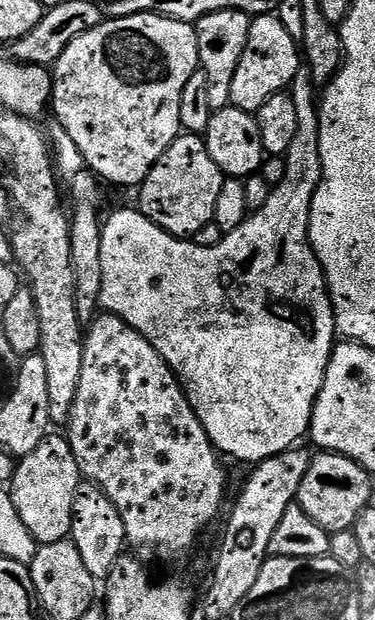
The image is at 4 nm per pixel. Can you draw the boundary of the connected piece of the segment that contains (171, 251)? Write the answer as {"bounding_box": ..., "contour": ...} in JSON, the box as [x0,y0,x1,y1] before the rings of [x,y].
{"bounding_box":[99,68,338,464],"contour":[[[302,68],[295,76],[291,87],[295,100],[295,113],[299,125],[291,148],[283,155],[287,164],[287,176],[283,176],[283,184],[274,186],[267,204],[256,212],[250,213],[235,232],[224,235],[219,244],[199,246],[196,241],[176,238],[163,228],[156,226],[140,209],[117,210],[104,219],[101,227],[101,243],[99,244],[99,264],[101,265],[101,304],[102,311],[121,318],[132,330],[139,332],[157,349],[159,356],[171,367],[180,382],[195,416],[199,416],[199,424],[213,441],[213,447],[226,459],[238,458],[241,462],[256,464],[271,456],[281,454],[284,450],[292,450],[298,445],[301,437],[309,434],[309,425],[313,419],[313,409],[317,403],[319,392],[323,388],[323,380],[327,376],[327,364],[333,355],[333,348],[338,341],[337,321],[333,315],[333,305],[329,299],[329,285],[325,282],[325,274],[321,270],[319,260],[315,256],[313,246],[309,243],[309,217],[311,204],[321,182],[321,153],[319,152],[319,94],[315,89],[313,77],[308,69]]]}

